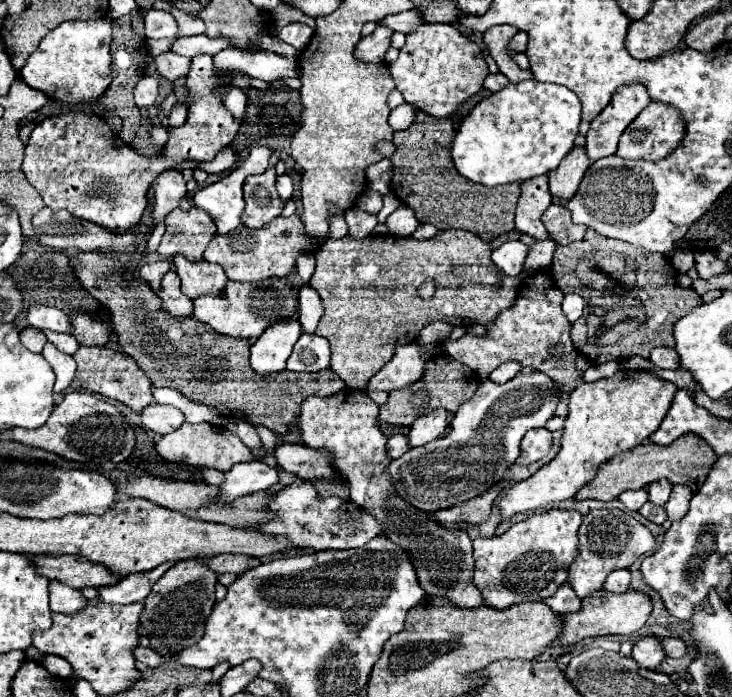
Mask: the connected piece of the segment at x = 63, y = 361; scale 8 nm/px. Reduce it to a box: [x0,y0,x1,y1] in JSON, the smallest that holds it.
[42,343,76,393]

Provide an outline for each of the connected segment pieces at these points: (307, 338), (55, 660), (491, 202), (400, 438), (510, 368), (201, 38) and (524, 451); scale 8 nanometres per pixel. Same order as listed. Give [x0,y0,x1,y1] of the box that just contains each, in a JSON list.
[[288,333,330,371],[42,655,72,677],[390,111,520,243],[386,435,408,459],[490,361,522,383],[170,35,236,59],[516,429,552,465]]

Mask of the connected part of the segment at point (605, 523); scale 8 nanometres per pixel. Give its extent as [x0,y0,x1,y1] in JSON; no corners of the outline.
[568,509,656,599]

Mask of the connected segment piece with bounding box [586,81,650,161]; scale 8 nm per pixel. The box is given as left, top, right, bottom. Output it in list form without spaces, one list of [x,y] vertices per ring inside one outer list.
[[[642,83],[620,85],[608,107],[590,123],[586,133],[586,151],[592,161],[614,155],[624,129],[650,103],[648,89]]]

